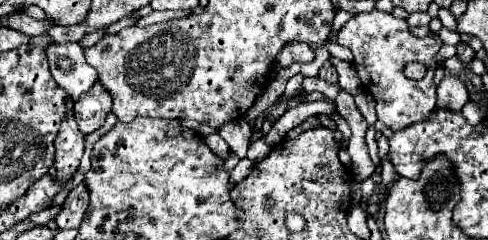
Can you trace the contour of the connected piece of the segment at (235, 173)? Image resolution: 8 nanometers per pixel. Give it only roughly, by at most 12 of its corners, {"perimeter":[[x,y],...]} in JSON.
{"perimeter":[[247,157],[240,159],[230,174],[235,185],[251,173],[254,163]]}

